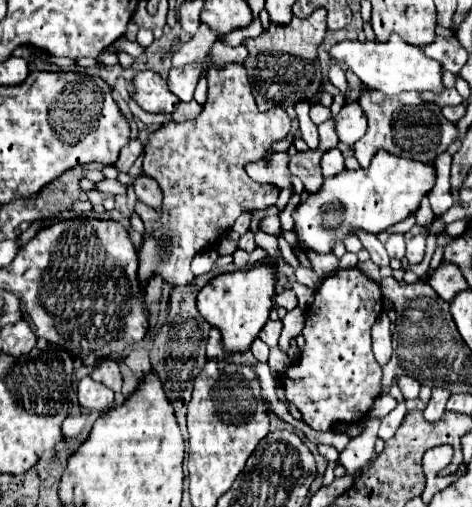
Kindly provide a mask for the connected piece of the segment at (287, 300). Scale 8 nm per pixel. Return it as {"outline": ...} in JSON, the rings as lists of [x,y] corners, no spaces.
{"outline":[[[284,290],[284,292],[280,292],[276,296],[276,304],[284,306],[286,310],[294,310],[298,306],[298,298],[296,298],[296,294],[292,290]]]}

